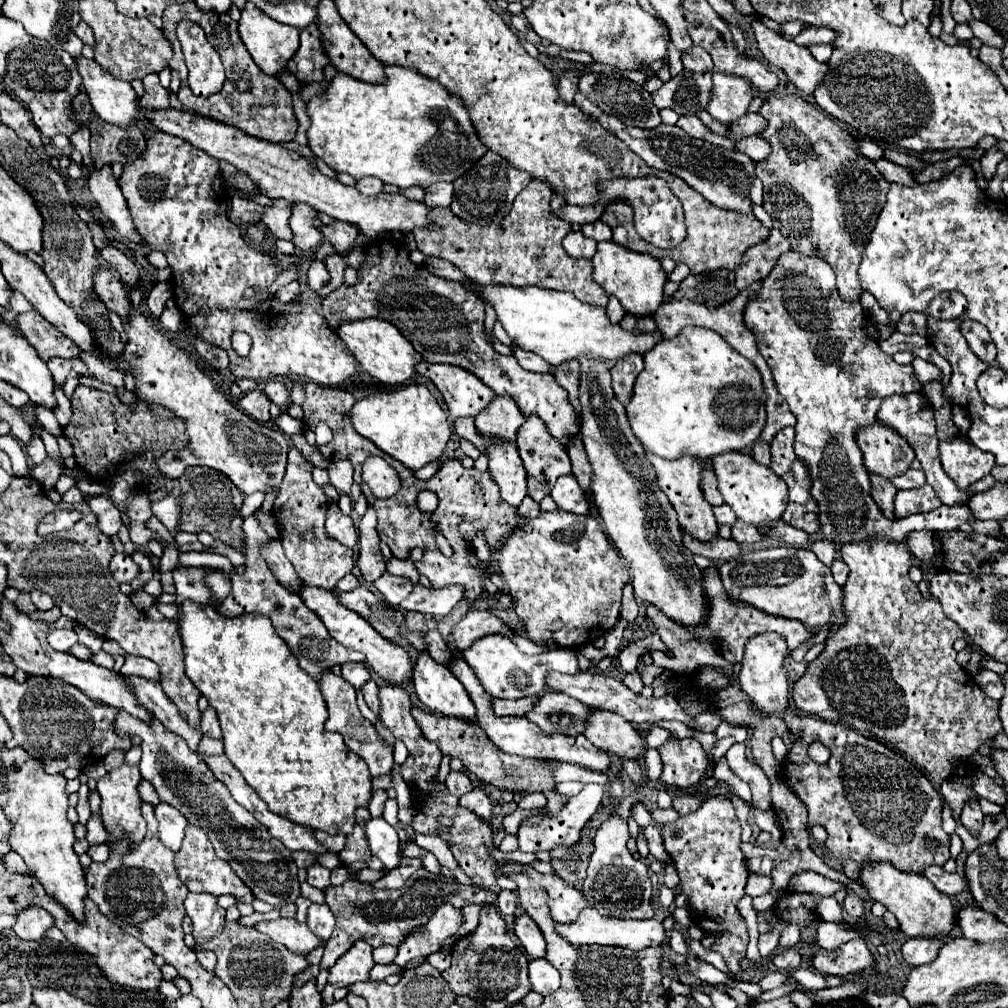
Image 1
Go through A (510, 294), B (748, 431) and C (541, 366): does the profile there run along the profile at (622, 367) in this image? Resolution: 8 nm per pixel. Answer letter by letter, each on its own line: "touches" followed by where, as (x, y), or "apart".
A: touches (626, 355)
B: touches (635, 379)
C: apart

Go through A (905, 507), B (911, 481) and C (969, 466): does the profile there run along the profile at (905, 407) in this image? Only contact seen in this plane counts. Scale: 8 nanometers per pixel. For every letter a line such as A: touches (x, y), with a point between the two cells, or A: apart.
A: touches (935, 492)
B: touches (924, 475)
C: touches (945, 471)

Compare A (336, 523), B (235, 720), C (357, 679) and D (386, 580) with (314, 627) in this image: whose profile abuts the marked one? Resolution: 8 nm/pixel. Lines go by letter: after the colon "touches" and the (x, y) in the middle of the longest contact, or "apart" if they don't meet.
A: apart
B: touches (271, 625)
C: touches (353, 661)
D: apart

